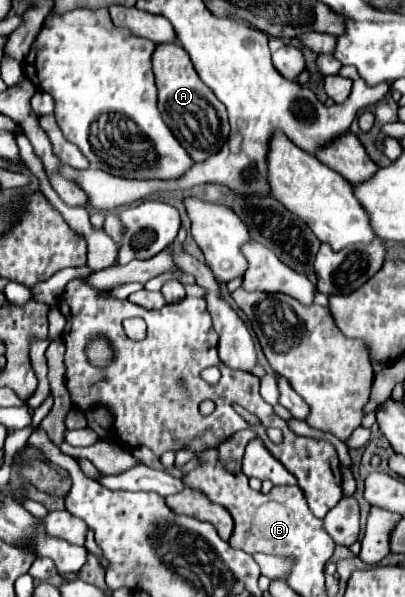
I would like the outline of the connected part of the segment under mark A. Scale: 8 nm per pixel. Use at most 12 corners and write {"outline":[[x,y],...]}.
{"outline":[[158,44],[158,108],[194,162],[220,152],[228,112],[186,50]]}

